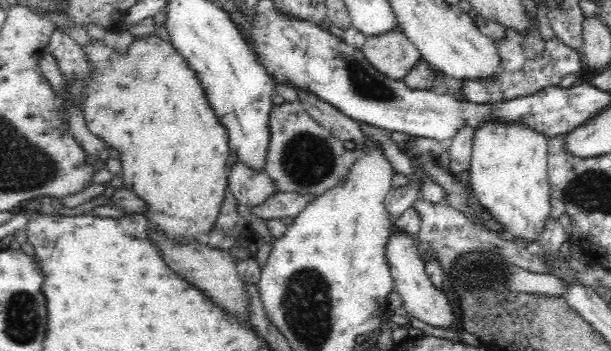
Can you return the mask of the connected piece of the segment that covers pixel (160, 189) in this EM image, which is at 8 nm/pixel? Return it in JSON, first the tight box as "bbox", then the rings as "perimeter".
{"bbox":[80,34,230,243],"perimeter":[[[155,34],[136,37],[127,51],[115,51],[97,39],[81,47],[88,58],[92,77],[84,84],[84,99],[80,107],[87,129],[108,148],[119,152],[122,166],[119,175],[123,178],[123,186],[149,205],[143,212],[145,217],[175,243],[187,239],[206,240],[216,224],[228,188],[230,150],[227,130],[211,109],[197,73],[171,42]]]}

